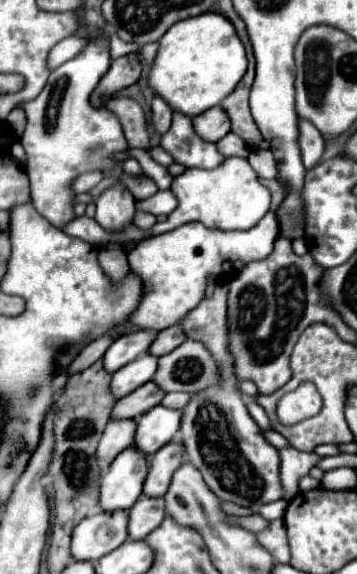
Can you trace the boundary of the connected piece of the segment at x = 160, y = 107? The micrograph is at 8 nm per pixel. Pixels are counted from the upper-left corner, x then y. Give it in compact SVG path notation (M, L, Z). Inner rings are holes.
M155 94L153 102L151 102L151 112L153 112L151 120L153 120L155 130L161 132L161 134L165 134L169 130L169 126L171 126L171 116L173 116L171 106L165 100L161 100L161 96Z

